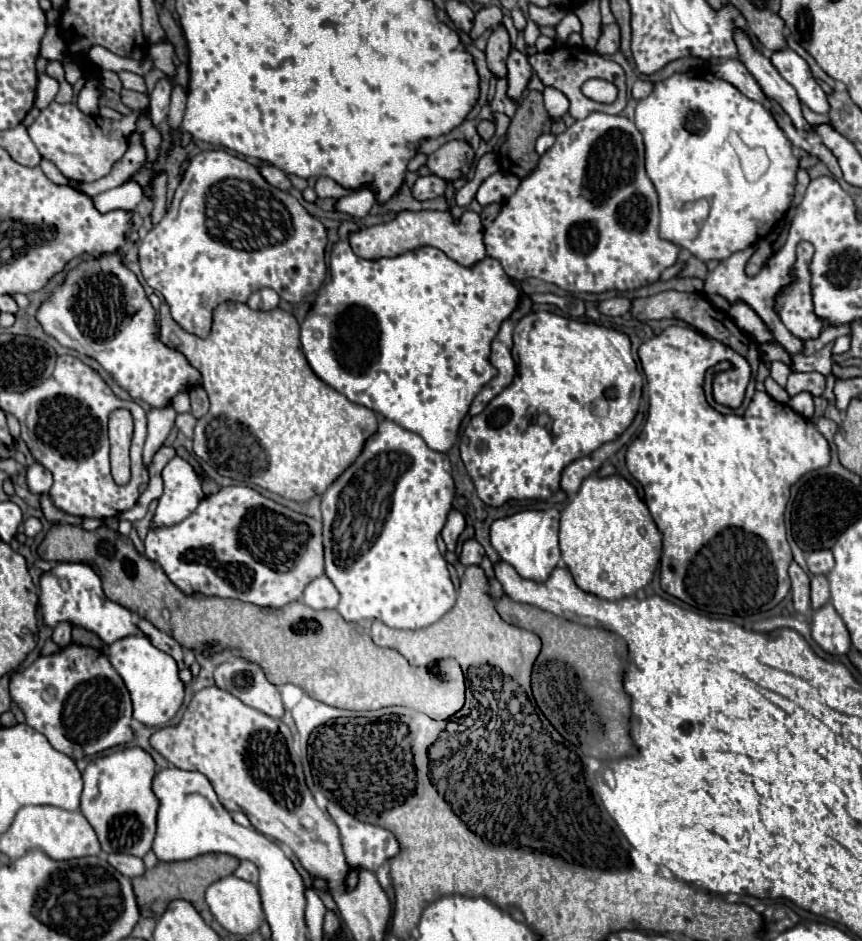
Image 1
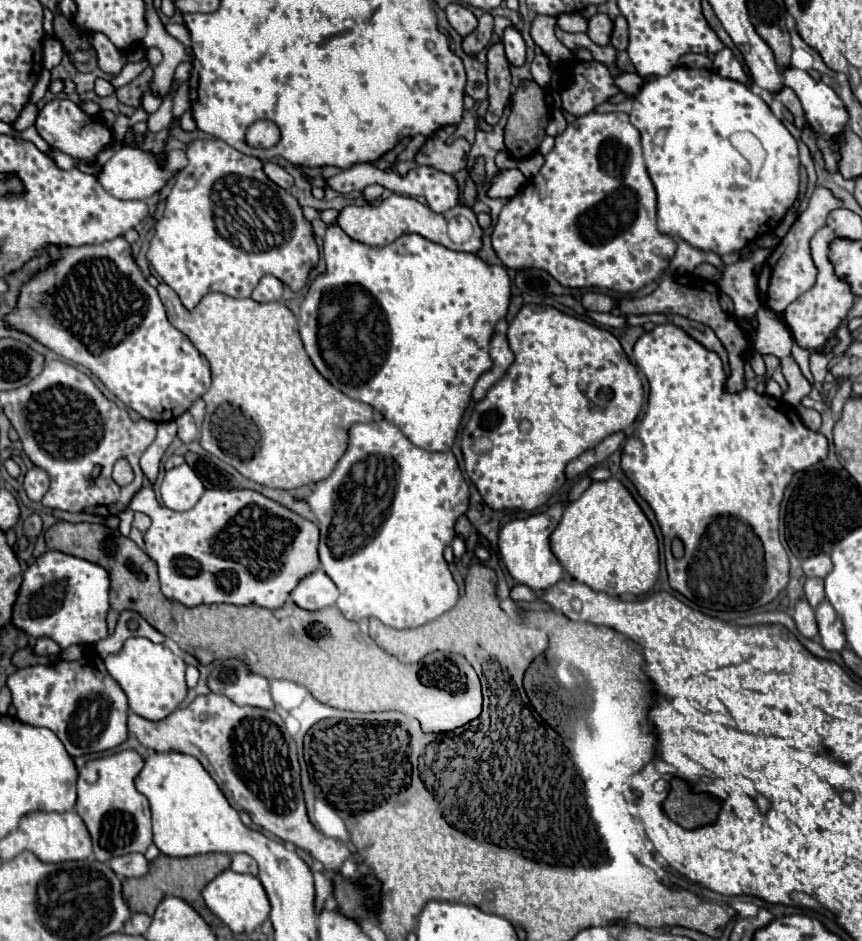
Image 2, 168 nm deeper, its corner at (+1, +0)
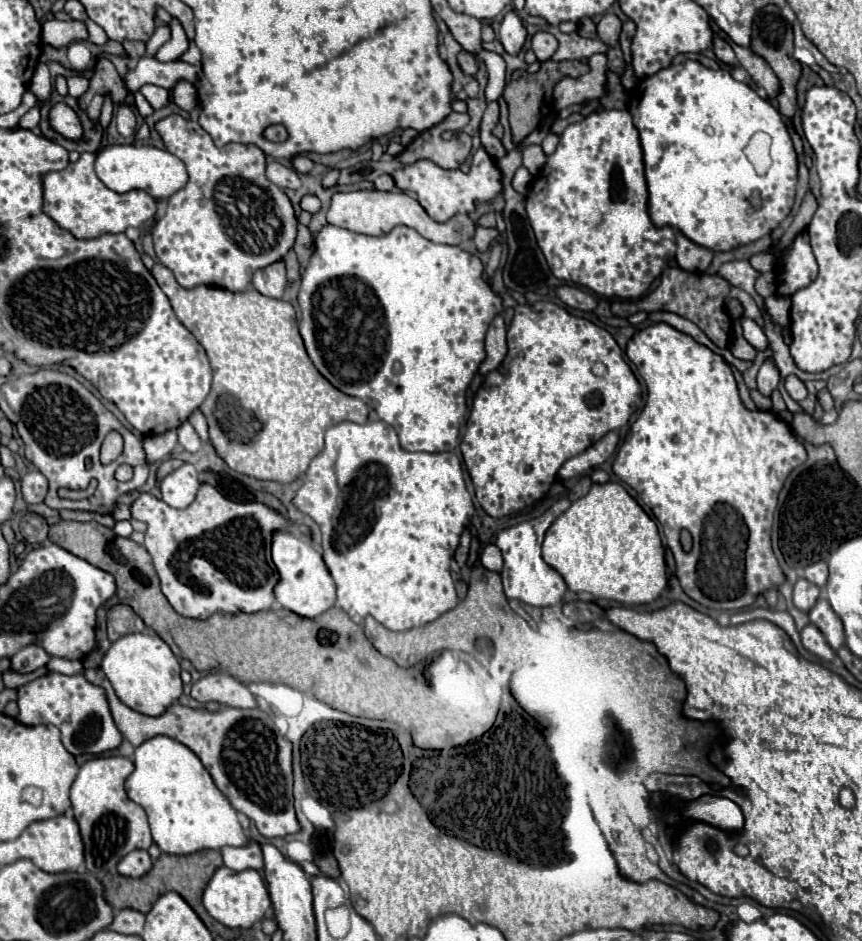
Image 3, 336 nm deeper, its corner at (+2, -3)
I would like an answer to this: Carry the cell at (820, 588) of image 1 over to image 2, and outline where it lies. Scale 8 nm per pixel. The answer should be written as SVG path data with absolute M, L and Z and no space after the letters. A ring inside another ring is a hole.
M806 579L806 583L804 583L804 597L812 607L816 607L826 597L822 583L824 583L824 579Z

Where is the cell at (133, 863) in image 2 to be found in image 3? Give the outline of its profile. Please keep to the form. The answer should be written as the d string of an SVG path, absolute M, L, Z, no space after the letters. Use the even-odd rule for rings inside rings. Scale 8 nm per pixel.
M133 850L117 864L117 872L129 878L139 878L151 870L151 864L153 862L145 850Z

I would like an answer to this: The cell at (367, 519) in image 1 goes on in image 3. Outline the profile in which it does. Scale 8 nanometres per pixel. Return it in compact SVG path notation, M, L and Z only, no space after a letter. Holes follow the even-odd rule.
M339 422L335 426L331 426L325 432L325 450L311 462L309 470L305 472L303 478L303 486L299 488L299 492L293 498L293 506L301 512L305 512L307 516L311 516L323 534L321 540L321 550L323 550L323 562L327 566L327 570L331 572L335 584L337 584L337 606L341 610L345 610L351 618L365 618L365 616L373 616L377 622L381 622L385 628L395 630L395 632L403 632L409 628L417 628L417 626L425 626L433 620L437 620L441 614L453 610L459 602L457 592L455 592L455 584L449 572L449 564L451 558L455 554L455 548L459 544L459 536L463 532L463 528L469 524L471 516L473 516L473 502L471 496L465 488L465 478L463 478L463 470L461 470L461 462L453 452L441 452L441 454L427 454L427 452L407 452L401 448L397 432L393 430L393 426L385 424L385 422L365 422L365 424L355 424L355 422Z

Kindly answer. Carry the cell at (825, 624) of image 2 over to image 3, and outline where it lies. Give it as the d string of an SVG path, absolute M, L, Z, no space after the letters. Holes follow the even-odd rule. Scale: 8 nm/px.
M821 596L817 600L817 604L809 612L809 620L823 632L823 636L827 638L827 642L833 650L837 650L845 642L845 632L843 632L841 620L837 618L837 614L833 614L833 608L829 606L827 598Z

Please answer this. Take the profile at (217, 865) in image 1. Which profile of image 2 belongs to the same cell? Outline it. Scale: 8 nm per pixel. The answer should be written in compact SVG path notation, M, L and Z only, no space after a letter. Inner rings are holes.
M206 853L206 855L192 855L192 857L182 857L182 859L160 855L150 863L150 871L144 877L122 879L122 897L126 899L132 913L152 915L164 897L182 897L200 915L204 915L204 913L208 913L208 909L202 899L202 889L218 873L222 873L228 867L230 867L230 855L226 855L226 853Z

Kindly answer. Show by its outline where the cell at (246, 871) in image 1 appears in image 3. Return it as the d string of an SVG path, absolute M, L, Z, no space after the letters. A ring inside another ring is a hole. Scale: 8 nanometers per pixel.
M251 840L249 846L241 846L241 848L225 846L221 850L221 854L223 854L225 866L235 870L235 872L243 872L243 870L257 870L257 872L261 872L261 868L263 868L261 850L259 850L259 844L255 840Z

